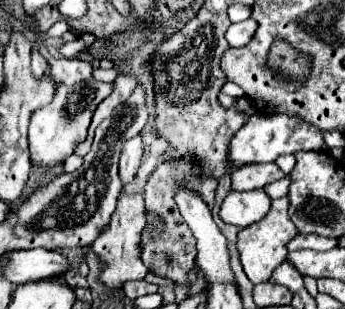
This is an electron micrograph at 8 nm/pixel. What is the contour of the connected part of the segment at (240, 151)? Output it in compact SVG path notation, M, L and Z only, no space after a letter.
M254 112L250 120L232 136L230 150L228 150L228 164L230 172L246 166L246 164L260 164L260 162L274 162L282 154L296 154L300 150L328 150L322 142L322 134L316 126L292 118L288 114L258 114Z

